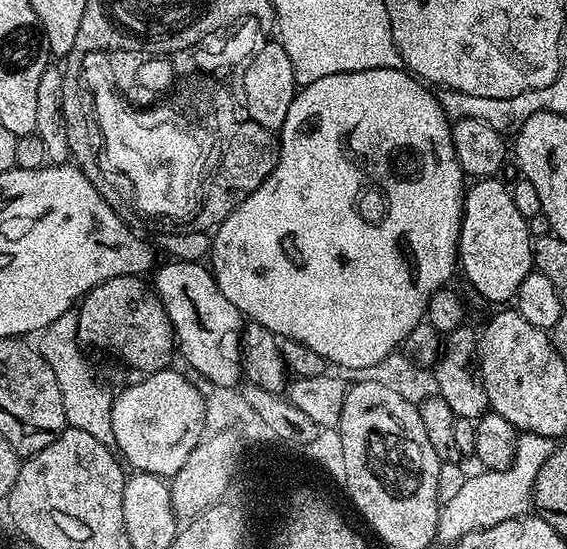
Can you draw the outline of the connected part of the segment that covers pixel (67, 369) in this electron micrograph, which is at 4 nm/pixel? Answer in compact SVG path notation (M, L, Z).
M71 310L60 314L56 322L52 322L43 328L36 340L38 353L52 366L52 374L56 374L56 386L60 386L60 398L64 398L64 418L69 427L76 430L84 430L100 442L109 452L117 453L116 434L112 434L112 406L114 405L115 393L109 392L98 381L96 373L90 369L86 361L87 353L83 345L78 343L78 313Z

